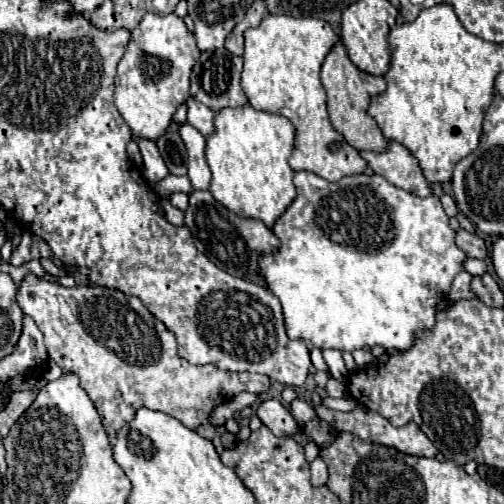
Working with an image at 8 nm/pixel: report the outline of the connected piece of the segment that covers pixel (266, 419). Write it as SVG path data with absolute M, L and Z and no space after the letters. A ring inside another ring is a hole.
M274 399L262 401L256 409L256 415L272 433L276 433L276 437L290 437L300 429L292 419L288 407L284 407L280 401Z

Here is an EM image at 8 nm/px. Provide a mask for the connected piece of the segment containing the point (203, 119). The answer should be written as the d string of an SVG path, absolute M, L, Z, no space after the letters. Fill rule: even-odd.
M194 97L186 99L188 107L188 123L192 123L204 137L208 137L214 131L214 111L208 109L204 103L196 101Z

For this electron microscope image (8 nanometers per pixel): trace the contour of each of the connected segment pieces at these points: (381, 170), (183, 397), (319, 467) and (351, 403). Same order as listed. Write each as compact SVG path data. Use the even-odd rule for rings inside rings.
M390 141L386 151L382 153L360 151L360 155L366 159L366 163L372 167L374 173L386 177L392 185L410 191L418 197L430 195L430 185L424 179L418 161L400 143Z
M28 273L18 285L16 301L20 309L26 315L30 315L42 331L50 359L56 361L64 371L70 371L80 379L80 387L88 393L110 437L114 437L140 407L168 413L176 417L184 427L196 429L198 425L208 421L208 415L214 407L218 407L224 401L230 401L238 393L250 391L262 395L270 389L270 379L266 375L230 373L218 369L216 365L190 365L188 361L178 357L174 335L142 305L138 297L128 297L122 291L86 285L76 285L68 289L60 283L52 283L36 277L34 273Z
M316 457L312 463L310 463L310 473L312 473L312 485L314 487L322 487L322 485L326 485L326 481L328 481L328 471L326 471L326 463L320 459L320 457Z
M328 397L328 399L324 399L322 403L324 403L326 407L330 407L330 409L338 409L338 411L352 411L352 409L358 407L352 397L346 397L346 399L332 399L332 397Z

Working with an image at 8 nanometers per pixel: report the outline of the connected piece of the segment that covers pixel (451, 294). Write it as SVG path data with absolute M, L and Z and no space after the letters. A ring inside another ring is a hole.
M460 271L454 281L452 281L452 287L448 291L448 299L450 301L458 301L458 299L472 299L472 291L470 291L470 279L472 275L468 271Z

